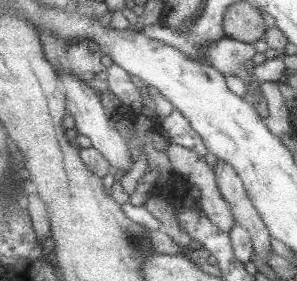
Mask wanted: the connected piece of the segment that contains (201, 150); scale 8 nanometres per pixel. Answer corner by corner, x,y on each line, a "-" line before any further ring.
178,110
163,120
161,132
171,143
196,150
200,156
206,156
209,152
204,139
192,127
190,120

